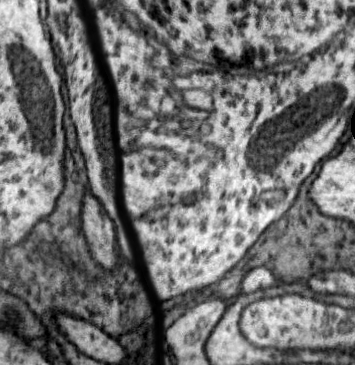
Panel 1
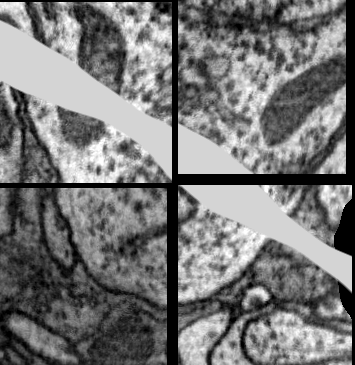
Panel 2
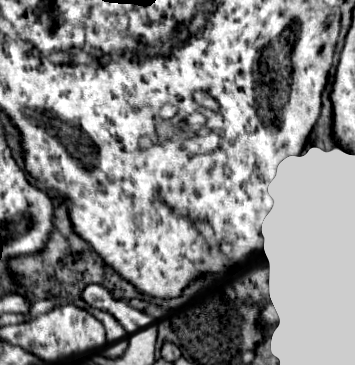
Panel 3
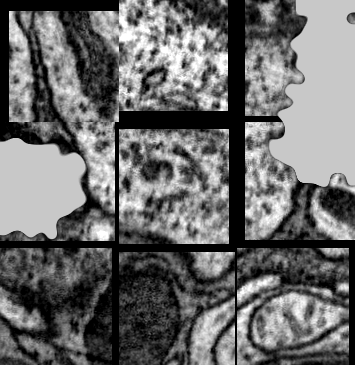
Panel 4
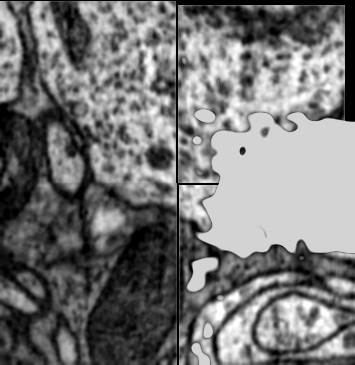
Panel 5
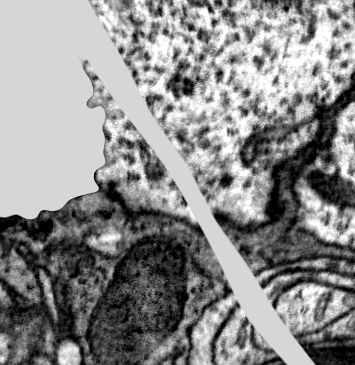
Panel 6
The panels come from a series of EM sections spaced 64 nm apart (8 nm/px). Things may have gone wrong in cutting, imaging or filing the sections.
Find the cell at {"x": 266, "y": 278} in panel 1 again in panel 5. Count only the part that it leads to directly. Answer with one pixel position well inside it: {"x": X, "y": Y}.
{"x": 212, "y": 317}

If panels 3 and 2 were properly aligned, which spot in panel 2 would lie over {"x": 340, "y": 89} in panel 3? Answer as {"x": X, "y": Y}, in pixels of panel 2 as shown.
{"x": 4, "y": 98}

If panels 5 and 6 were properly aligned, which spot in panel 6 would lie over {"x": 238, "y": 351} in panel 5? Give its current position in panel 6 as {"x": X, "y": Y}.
{"x": 234, "y": 358}

